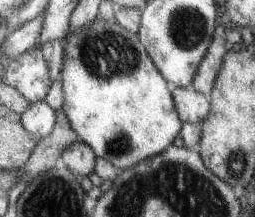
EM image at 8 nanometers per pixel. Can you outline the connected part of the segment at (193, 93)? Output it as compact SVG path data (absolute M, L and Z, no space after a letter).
M191 87L176 88L174 92L175 106L178 107L179 118L184 123L203 122L210 111L211 97L201 94Z

